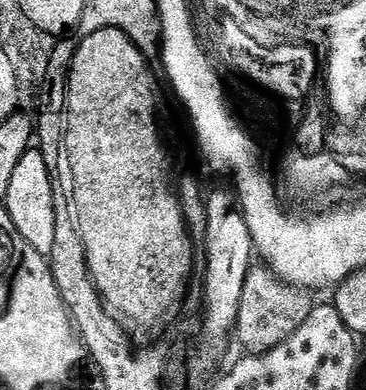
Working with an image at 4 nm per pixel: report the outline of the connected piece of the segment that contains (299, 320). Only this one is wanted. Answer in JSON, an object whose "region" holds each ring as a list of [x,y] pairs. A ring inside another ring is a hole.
{"region":[[[258,264],[247,272],[244,280],[243,296],[240,299],[239,316],[234,321],[233,337],[243,346],[247,355],[272,352],[276,344],[284,344],[300,324],[304,324],[306,314],[286,314],[287,283],[283,282],[273,270]]]}

